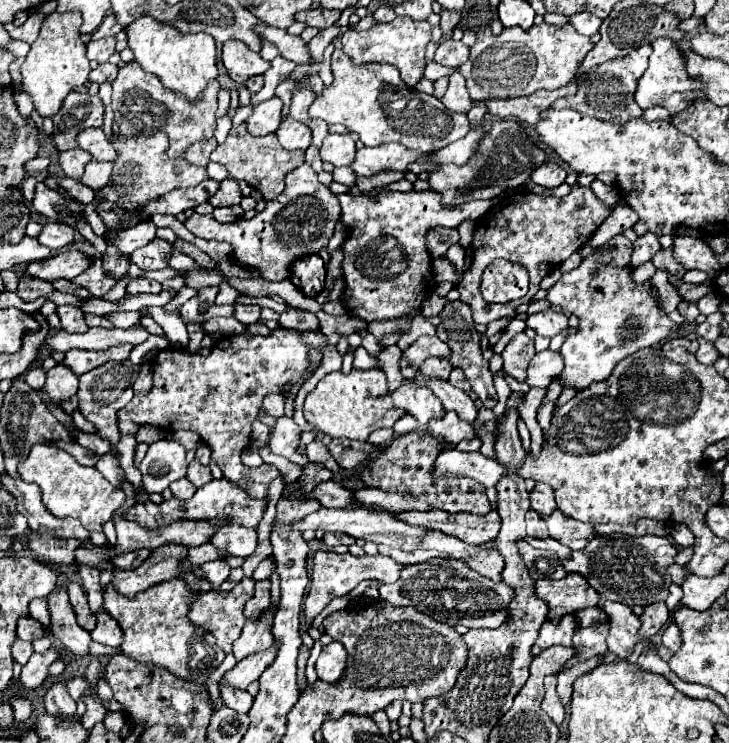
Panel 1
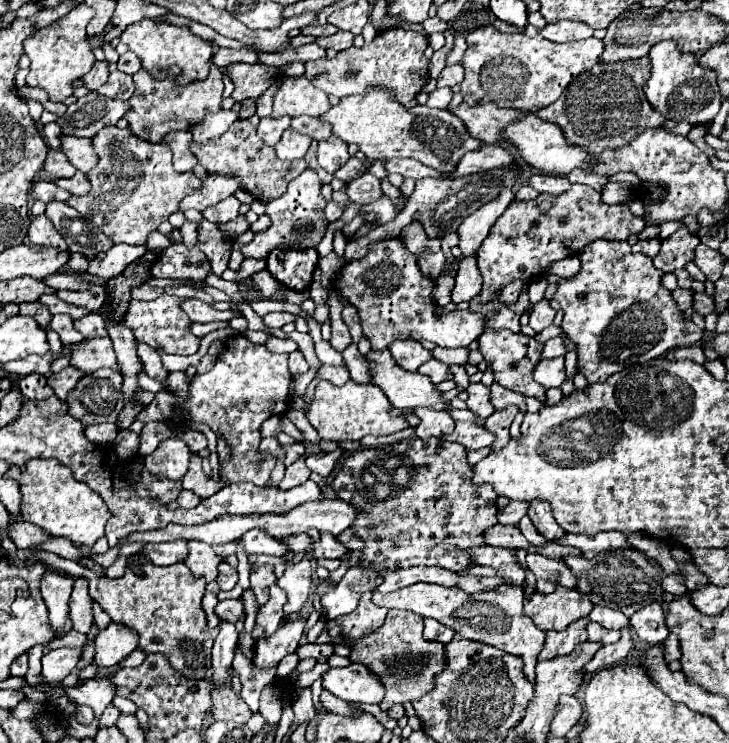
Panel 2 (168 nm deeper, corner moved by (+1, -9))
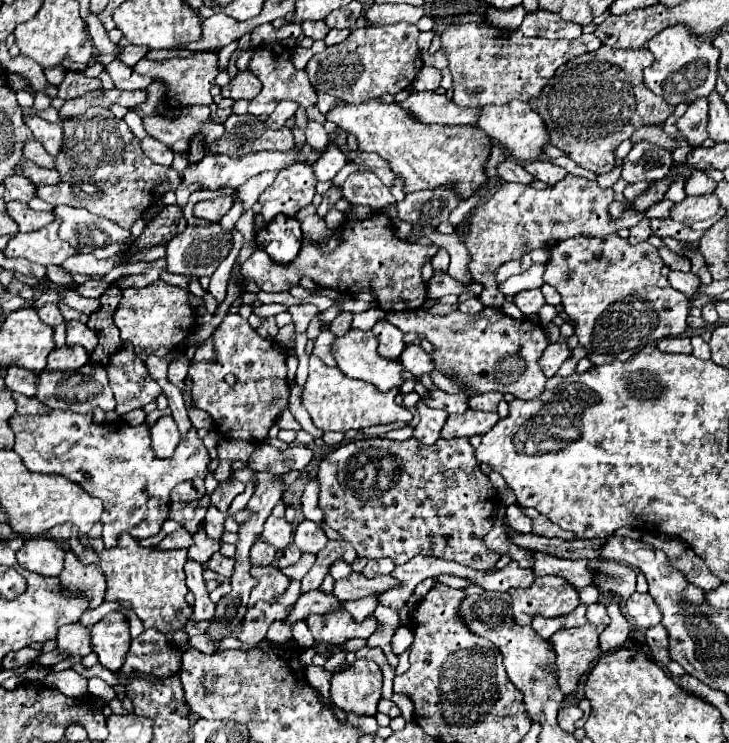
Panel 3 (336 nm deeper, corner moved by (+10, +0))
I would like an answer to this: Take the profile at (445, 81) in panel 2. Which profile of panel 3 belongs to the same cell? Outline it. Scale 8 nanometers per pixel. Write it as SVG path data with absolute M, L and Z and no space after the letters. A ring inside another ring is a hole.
M422 67L416 81L412 83L412 87L416 91L434 91L436 87L440 87L442 81L442 73L436 67Z

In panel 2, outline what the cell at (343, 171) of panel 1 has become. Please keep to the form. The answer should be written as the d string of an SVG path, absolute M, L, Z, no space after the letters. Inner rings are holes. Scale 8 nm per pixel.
M363 174L361 178L355 178L349 188L347 188L347 194L351 198L351 202L355 204L371 204L379 198L383 198L383 192L381 192L381 186L379 186L379 178L375 178L373 174Z

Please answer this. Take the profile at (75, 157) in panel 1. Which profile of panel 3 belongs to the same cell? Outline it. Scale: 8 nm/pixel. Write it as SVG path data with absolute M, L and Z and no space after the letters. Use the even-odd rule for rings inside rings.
M36 139L26 141L24 159L30 159L30 161L34 161L34 163L40 165L40 167L54 167L54 163L56 163L54 157L52 157L50 153L46 153L46 149L42 147L42 143L36 141Z

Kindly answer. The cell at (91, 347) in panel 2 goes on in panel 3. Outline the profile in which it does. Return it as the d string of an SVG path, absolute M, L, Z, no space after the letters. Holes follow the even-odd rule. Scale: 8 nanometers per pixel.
M68 321L66 323L66 345L82 345L88 353L94 351L94 347L98 345L98 337L94 335L94 331L80 323L80 321Z

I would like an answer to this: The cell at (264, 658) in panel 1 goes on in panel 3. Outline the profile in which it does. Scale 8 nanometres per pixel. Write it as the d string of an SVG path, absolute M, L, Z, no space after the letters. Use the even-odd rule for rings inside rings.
M308 591L298 597L298 601L292 605L292 611L282 621L286 627L294 627L294 623L306 619L310 613L330 613L340 609L340 601L334 595L324 595L320 591Z

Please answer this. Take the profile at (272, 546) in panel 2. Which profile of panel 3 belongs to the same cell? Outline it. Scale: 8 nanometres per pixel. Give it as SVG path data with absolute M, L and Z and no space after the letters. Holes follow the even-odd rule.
M270 515L266 519L264 531L258 535L258 539L272 545L274 549L284 549L292 543L292 531L294 531L294 525L290 525L286 519L278 519L278 517Z

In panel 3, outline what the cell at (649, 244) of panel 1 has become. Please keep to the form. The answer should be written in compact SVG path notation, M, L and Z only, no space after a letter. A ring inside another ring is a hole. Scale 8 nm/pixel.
M644 217L642 223L638 223L636 227L630 229L630 237L628 237L628 241L636 245L636 243L646 241L650 235L652 235L652 231L650 231L650 223L648 223L648 217Z

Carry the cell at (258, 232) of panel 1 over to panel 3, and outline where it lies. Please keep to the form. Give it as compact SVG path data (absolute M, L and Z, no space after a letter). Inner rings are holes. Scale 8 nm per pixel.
M294 163L278 173L274 183L260 195L264 213L274 219L278 213L294 217L300 209L312 203L316 177L310 165Z

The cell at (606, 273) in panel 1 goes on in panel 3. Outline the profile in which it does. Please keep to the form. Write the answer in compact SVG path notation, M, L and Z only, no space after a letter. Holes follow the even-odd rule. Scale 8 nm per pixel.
M576 235L558 243L558 247L550 249L550 263L546 265L544 281L552 285L562 297L562 309L570 317L572 327L576 329L576 337L580 345L586 349L592 365L604 365L612 361L626 361L646 345L656 343L662 337L678 337L688 329L688 297L668 285L668 279L662 277L660 269L664 267L658 249L650 247L650 243L630 245L628 239L620 235L606 237L584 237Z

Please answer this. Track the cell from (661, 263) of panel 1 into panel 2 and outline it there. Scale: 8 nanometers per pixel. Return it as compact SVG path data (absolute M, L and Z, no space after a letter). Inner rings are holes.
M681 226L675 234L671 234L661 242L659 254L653 258L655 268L665 268L665 272L685 268L685 264L695 256L697 244L699 244L697 234L689 232L687 226Z

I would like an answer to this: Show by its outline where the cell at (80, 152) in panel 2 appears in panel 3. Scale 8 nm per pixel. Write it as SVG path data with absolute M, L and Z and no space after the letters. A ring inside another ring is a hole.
M28 115L24 117L28 127L32 129L34 133L34 139L38 139L44 149L50 153L50 155L58 155L60 153L60 147L62 147L62 139L64 139L64 131L62 131L62 123L48 123L44 119L40 119L38 115Z

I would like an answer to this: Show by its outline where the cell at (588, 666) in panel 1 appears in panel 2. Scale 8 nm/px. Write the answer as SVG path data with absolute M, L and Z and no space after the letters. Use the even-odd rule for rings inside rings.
M623 628L619 642L603 646L603 648L593 656L593 660L587 664L585 670L587 670L587 672L595 672L595 670L601 670L601 668L619 664L619 662L629 654L631 646L633 646L633 640L631 640L631 634L629 634L629 628Z

